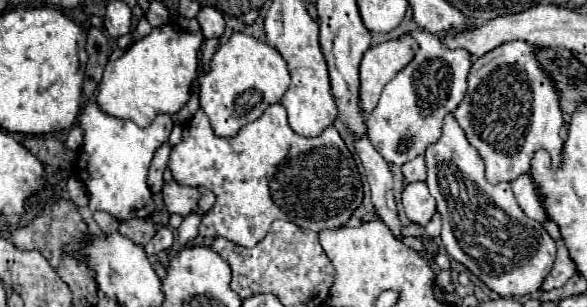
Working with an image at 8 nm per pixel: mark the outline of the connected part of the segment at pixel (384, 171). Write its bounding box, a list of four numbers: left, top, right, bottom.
[353,136,401,238]

